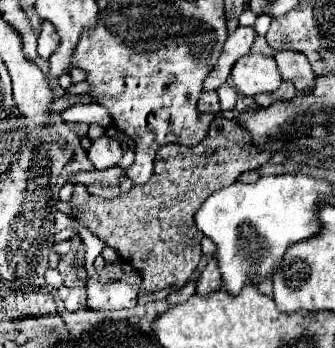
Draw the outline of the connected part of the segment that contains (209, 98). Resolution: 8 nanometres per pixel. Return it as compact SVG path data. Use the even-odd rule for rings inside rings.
M202 92L198 100L198 110L204 114L218 114L220 112L220 102L216 92Z

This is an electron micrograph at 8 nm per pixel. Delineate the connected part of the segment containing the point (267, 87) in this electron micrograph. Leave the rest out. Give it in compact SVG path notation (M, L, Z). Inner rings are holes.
M246 54L234 64L232 80L244 96L276 90L276 86L280 86L282 82L276 60L256 54Z

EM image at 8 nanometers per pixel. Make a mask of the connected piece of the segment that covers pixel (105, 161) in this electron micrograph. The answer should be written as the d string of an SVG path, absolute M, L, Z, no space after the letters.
M102 136L92 142L92 148L88 150L88 158L98 170L106 170L106 168L118 166L118 162L122 158L122 148L116 140Z

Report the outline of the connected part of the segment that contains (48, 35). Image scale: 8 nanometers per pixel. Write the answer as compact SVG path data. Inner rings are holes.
M44 22L42 24L42 32L38 36L38 56L48 60L54 54L58 44L60 44L60 38L56 34L56 28L50 22Z

